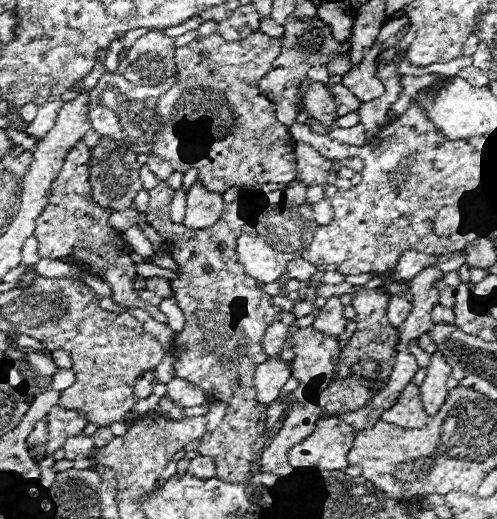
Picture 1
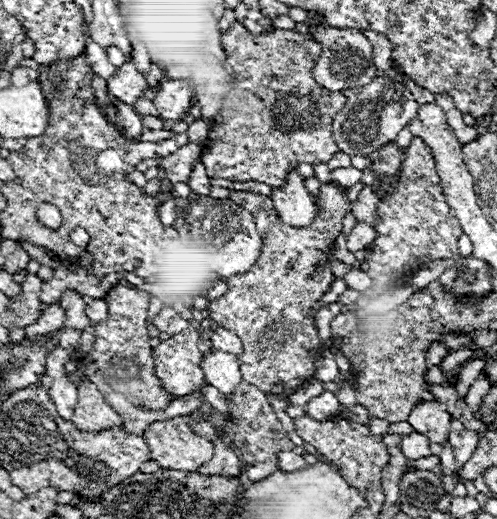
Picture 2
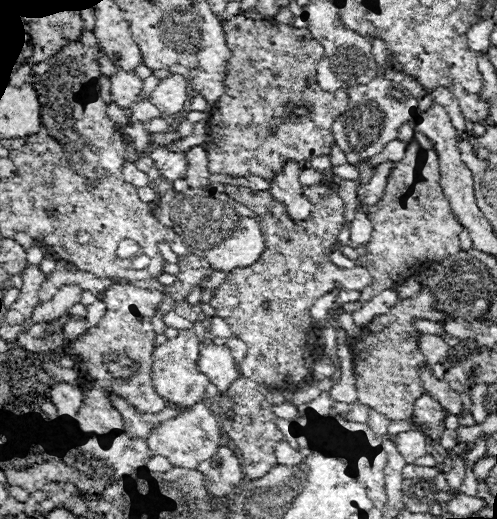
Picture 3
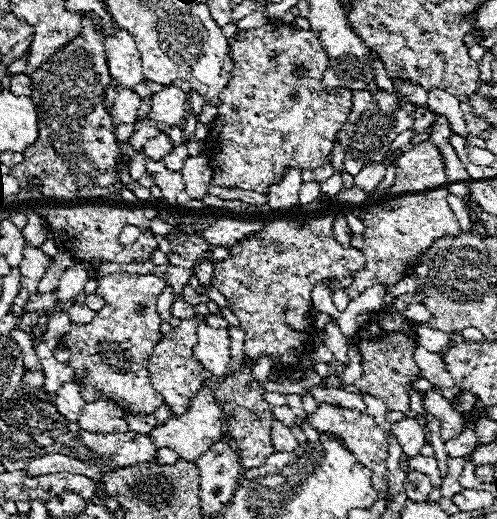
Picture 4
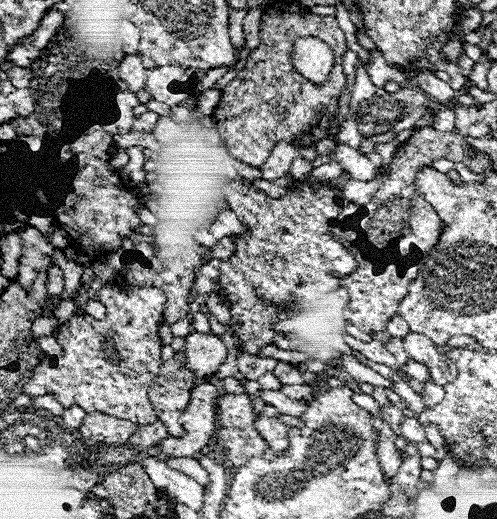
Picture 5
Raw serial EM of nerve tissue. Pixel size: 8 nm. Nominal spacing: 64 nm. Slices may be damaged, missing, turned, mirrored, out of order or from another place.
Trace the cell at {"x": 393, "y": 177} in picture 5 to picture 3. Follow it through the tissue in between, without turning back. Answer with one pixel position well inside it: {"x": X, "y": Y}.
{"x": 413, "y": 225}

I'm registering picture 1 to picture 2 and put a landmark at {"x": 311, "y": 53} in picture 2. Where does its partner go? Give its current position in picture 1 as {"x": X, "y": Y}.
{"x": 185, "y": 53}

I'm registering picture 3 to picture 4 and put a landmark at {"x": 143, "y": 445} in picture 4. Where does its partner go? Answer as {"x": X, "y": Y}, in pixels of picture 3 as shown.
{"x": 144, "y": 453}

